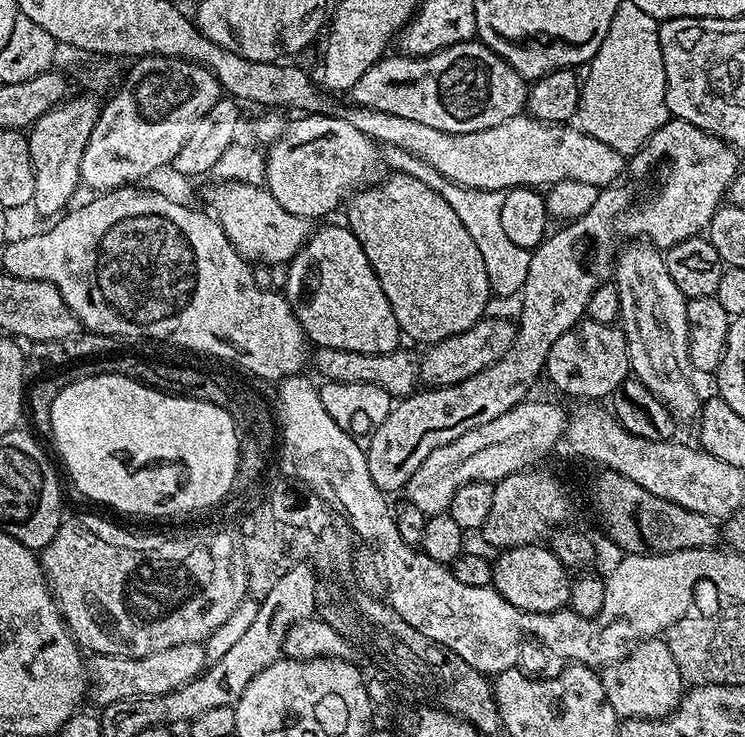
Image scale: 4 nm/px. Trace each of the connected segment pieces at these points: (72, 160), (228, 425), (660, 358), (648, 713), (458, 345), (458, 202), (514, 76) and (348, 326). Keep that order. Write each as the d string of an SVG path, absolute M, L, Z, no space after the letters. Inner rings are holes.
M75 96L65 100L63 104L56 104L49 112L42 114L42 118L33 122L26 132L30 158L34 166L31 207L36 208L40 216L59 217L73 203L71 200L76 188L81 187L82 154L86 154L86 142L90 142L90 134L94 131L94 122L98 122L102 104L92 96Z
M106 372L103 376L87 376L81 380L73 380L54 398L52 408L46 420L52 423L52 440L60 451L59 463L68 467L76 488L84 496L113 508L116 512L129 512L132 516L156 516L163 518L167 512L176 512L176 508L196 508L196 504L212 504L216 496L224 496L226 490L231 489L233 469L236 468L236 436L233 435L236 420L231 411L222 406L214 406L210 402L202 402L194 398L175 395L167 390L153 388L141 384L139 380L132 380L129 376L116 376L113 372Z
M655 246L644 247L648 248L621 247L614 260L614 283L620 303L619 323L628 343L630 372L668 407L677 421L688 420L691 416L693 419L700 415L702 396L696 393L696 388L688 377L688 300L670 278L661 249Z
M649 638L639 641L624 659L607 665L603 669L600 681L606 690L606 698L610 702L610 706L614 706L617 717L620 718L643 718L646 720L663 718L680 705L680 697L686 692L686 681L681 676L674 658L670 654L667 639L664 638Z
M489 315L480 320L470 330L466 330L457 336L446 338L437 344L427 345L423 349L424 357L418 360L418 376L421 381L425 380L428 386L443 386L445 384L457 384L474 374L478 374L494 363L501 360L510 350L510 346L516 337L517 325L500 316Z
M382 143L377 145L377 148L381 163L389 171L406 173L410 177L418 178L419 181L425 182L426 186L430 186L432 190L442 195L442 198L453 207L454 214L461 219L462 226L466 227L470 238L481 251L493 293L497 297L499 295L515 297L524 287L531 251L515 246L514 242L510 241L510 238L503 232L502 207L506 190L482 191L477 188L458 186L456 183L450 182L444 175L438 174L438 170L428 163L422 162L416 155L409 154L406 150L399 149L398 146Z
M473 38L464 40L461 44L446 46L442 50L431 52L428 56L410 56L407 54L392 55L393 54L385 55L377 64L370 66L370 70L366 70L366 74L362 74L362 78L358 78L358 82L354 82L350 93L351 103L357 104L358 106L366 106L370 110L382 110L386 114L398 114L398 118L411 118L414 122L422 122L422 126L434 126L434 130L453 132L454 134L490 130L490 126L498 126L502 122L506 122L506 118L514 118L525 111L528 102L529 81L517 74L517 72L494 50L490 50L486 45L481 44L479 39Z
M328 224L325 228L317 227L312 235L308 237L300 252L290 262L288 272L288 285L282 288L283 295L288 298L288 305L292 308L292 313L298 318L298 322L302 326L305 336L316 348L333 348L334 350L354 350L358 354L386 354L387 352L395 352L401 347L402 333L398 322L394 318L394 310L390 306L390 302L386 302L386 294L382 294L382 286L378 282L378 278L374 274L374 270L370 266L370 258L366 258L366 250L362 250L362 246L358 242L358 238L354 238L354 234L347 228L336 224Z

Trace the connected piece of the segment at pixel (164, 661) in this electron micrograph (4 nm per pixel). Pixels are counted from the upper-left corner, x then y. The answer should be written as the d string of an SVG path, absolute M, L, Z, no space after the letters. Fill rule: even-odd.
M182 642L182 646L170 646L170 650L158 650L142 658L93 655L91 659L90 700L97 706L118 702L122 698L177 692L181 686L199 676L206 667L205 645L194 642Z

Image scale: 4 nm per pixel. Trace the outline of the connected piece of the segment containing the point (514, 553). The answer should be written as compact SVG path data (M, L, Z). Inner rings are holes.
M543 543L518 545L499 553L497 560L491 561L492 583L510 606L518 606L523 612L558 612L569 607L572 598L569 569Z

